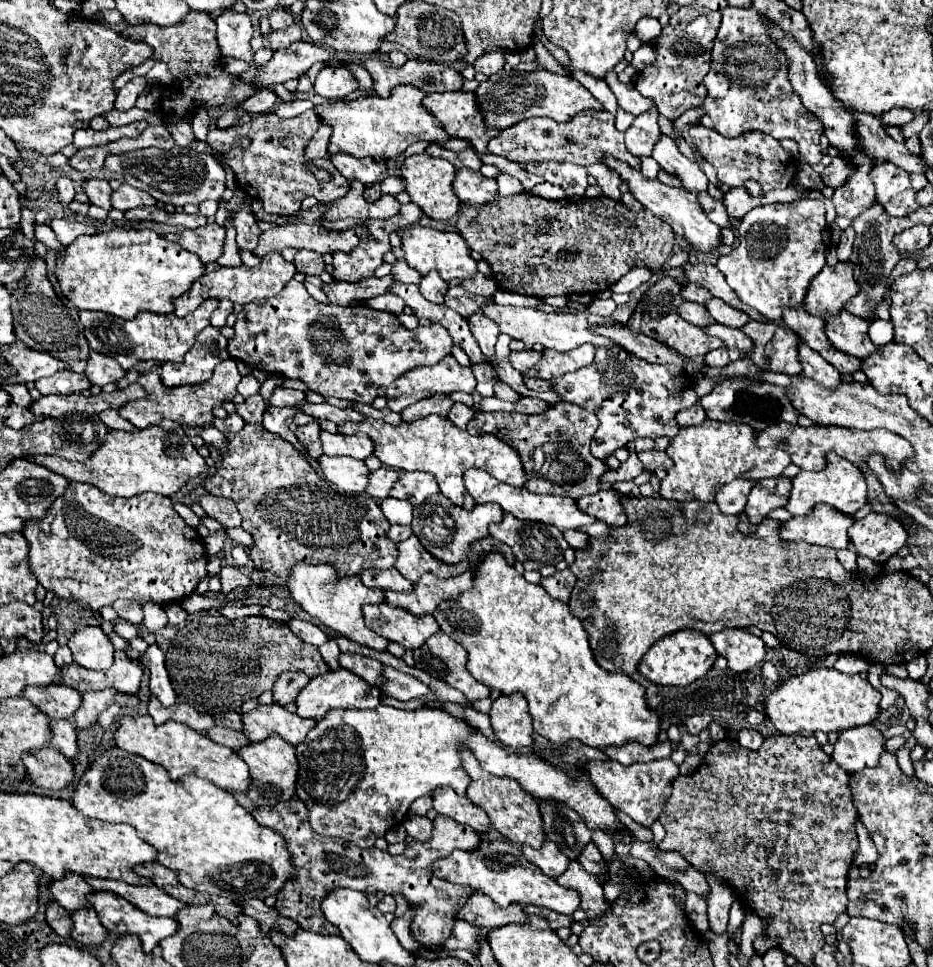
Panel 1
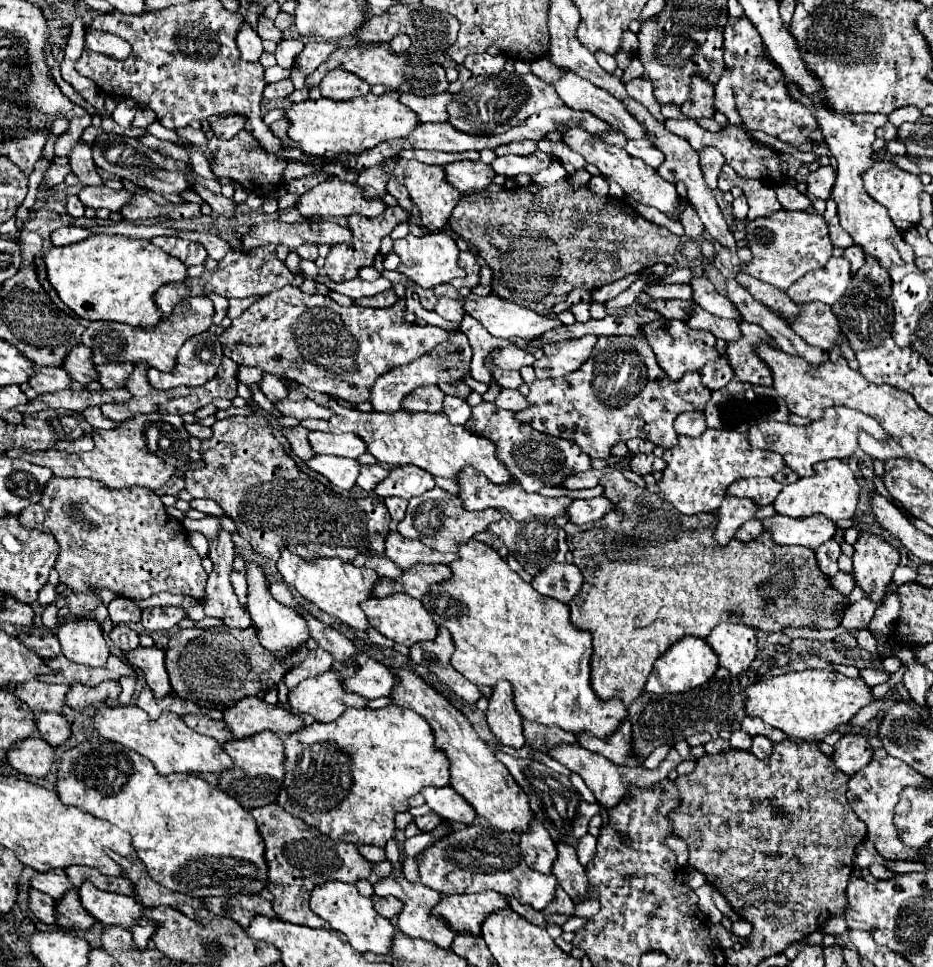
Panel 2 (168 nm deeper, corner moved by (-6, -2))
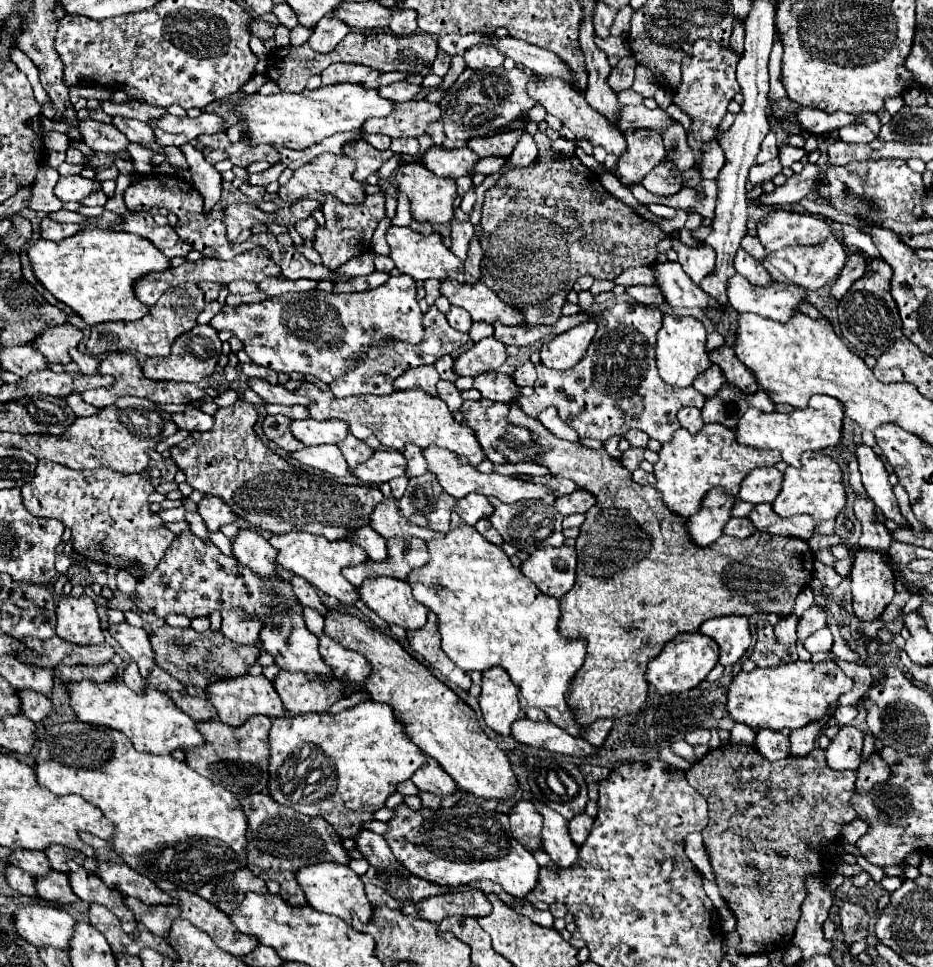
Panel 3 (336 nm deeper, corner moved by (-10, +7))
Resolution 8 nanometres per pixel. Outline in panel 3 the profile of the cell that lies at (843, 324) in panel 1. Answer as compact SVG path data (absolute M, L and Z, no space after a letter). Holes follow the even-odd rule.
M734 275L728 285L728 301L738 313L758 313L778 323L790 321L790 317L800 311L800 305L806 303L806 289L798 285L770 285L766 289L758 289L750 285L744 277Z

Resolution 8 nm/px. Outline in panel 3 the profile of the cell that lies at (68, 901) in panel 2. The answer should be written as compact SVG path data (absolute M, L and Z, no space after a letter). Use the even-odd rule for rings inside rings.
M54 871L50 873L50 877L38 877L36 885L38 885L40 897L52 905L72 905L78 901L66 873Z

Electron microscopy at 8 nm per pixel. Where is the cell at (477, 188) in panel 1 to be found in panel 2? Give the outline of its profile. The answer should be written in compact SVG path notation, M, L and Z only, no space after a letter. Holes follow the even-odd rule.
M480 160L452 162L452 164L446 164L444 170L446 170L448 182L460 192L484 190L488 184L492 184L492 178L494 178L494 170L490 168L490 164L484 164Z

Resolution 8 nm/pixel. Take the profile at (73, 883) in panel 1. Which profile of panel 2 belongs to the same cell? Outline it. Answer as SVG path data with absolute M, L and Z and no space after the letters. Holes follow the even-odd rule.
M48 870L48 872L38 872L30 878L30 886L44 892L44 894L50 894L54 900L56 898L62 898L62 894L74 886L70 886L70 880L68 876L64 874L64 870Z

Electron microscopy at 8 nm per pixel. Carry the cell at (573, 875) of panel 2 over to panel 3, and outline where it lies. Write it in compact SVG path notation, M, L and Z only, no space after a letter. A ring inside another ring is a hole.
M538 805L538 811L542 811L542 817L544 817L544 829L542 829L544 851L552 857L552 861L558 867L562 869L576 867L578 865L578 845L570 841L566 819L554 813L552 809L546 809L544 805Z

